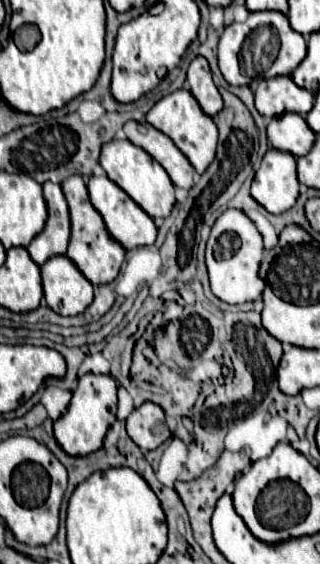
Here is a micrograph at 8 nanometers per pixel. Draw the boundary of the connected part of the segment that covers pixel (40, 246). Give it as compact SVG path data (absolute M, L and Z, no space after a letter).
M44 182L42 186L48 204L48 222L28 246L28 254L38 266L42 266L52 256L66 254L70 242L70 214L62 188L54 182Z

